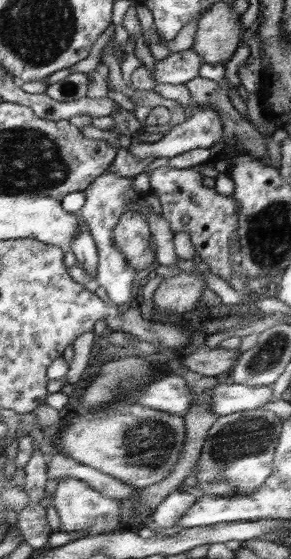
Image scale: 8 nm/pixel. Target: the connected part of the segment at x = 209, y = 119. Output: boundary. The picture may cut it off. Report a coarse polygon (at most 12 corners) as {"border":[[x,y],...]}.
{"border":[[199,107],[159,142],[134,139],[138,160],[211,149],[222,134],[217,110]]}

